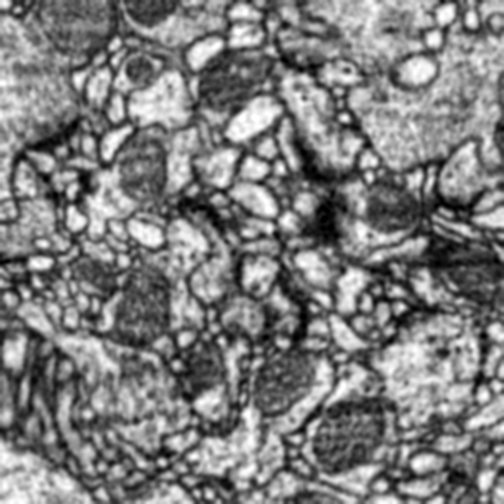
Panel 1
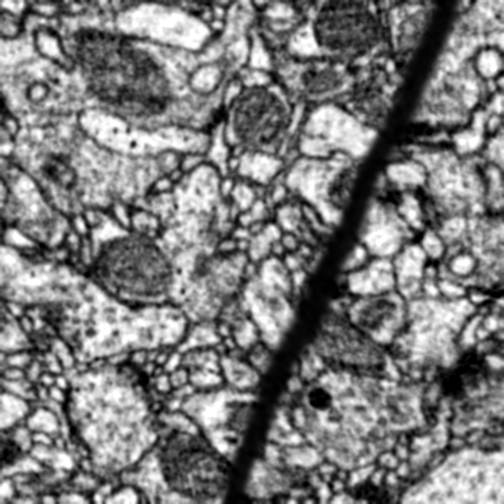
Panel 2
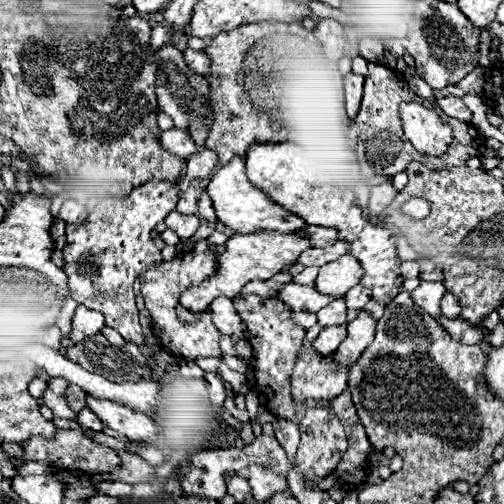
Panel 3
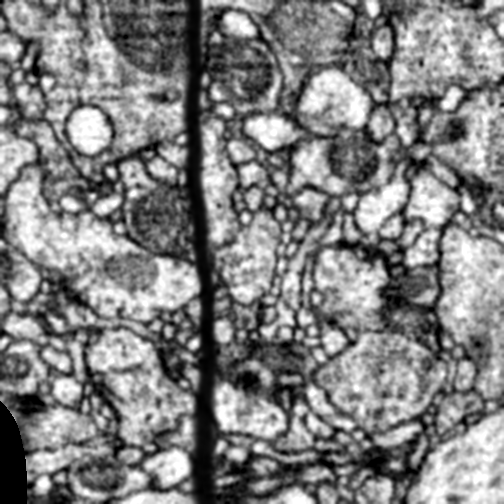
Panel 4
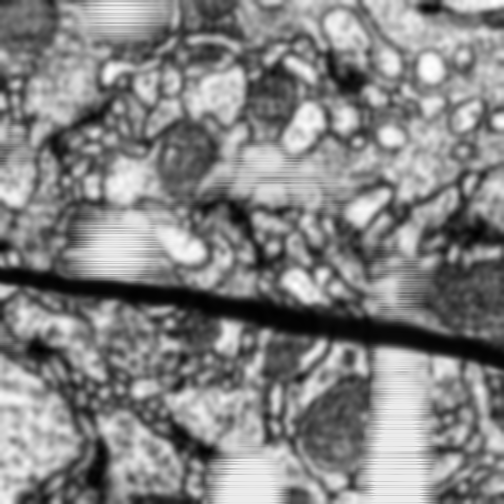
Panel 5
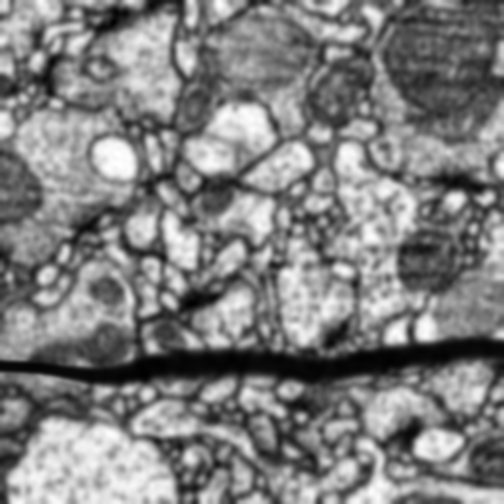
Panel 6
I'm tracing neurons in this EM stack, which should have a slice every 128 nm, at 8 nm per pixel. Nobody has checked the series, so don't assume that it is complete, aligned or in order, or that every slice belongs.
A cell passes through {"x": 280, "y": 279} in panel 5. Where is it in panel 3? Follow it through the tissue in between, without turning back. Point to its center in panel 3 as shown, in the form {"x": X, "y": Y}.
{"x": 87, "y": 322}

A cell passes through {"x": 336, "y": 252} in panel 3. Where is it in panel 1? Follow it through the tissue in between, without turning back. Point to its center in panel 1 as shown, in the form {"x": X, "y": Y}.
{"x": 57, "y": 182}

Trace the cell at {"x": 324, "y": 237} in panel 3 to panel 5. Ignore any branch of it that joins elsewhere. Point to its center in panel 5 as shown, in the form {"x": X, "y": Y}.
{"x": 171, "y": 81}

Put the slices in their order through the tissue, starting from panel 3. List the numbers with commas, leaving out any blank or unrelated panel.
3, 6, 4, 2, 1, 5

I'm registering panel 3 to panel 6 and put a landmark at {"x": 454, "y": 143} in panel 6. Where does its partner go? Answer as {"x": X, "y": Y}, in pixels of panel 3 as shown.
{"x": 77, "y": 147}

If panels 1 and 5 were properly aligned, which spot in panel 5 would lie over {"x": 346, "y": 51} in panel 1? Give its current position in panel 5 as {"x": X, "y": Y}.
{"x": 381, "y": 76}

